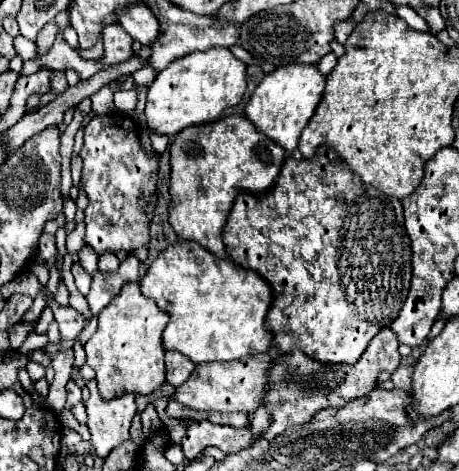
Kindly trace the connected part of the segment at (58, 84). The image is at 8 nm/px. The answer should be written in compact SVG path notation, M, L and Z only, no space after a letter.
M55 71L51 78L51 88L55 90L58 95L63 94L69 85L63 72Z

